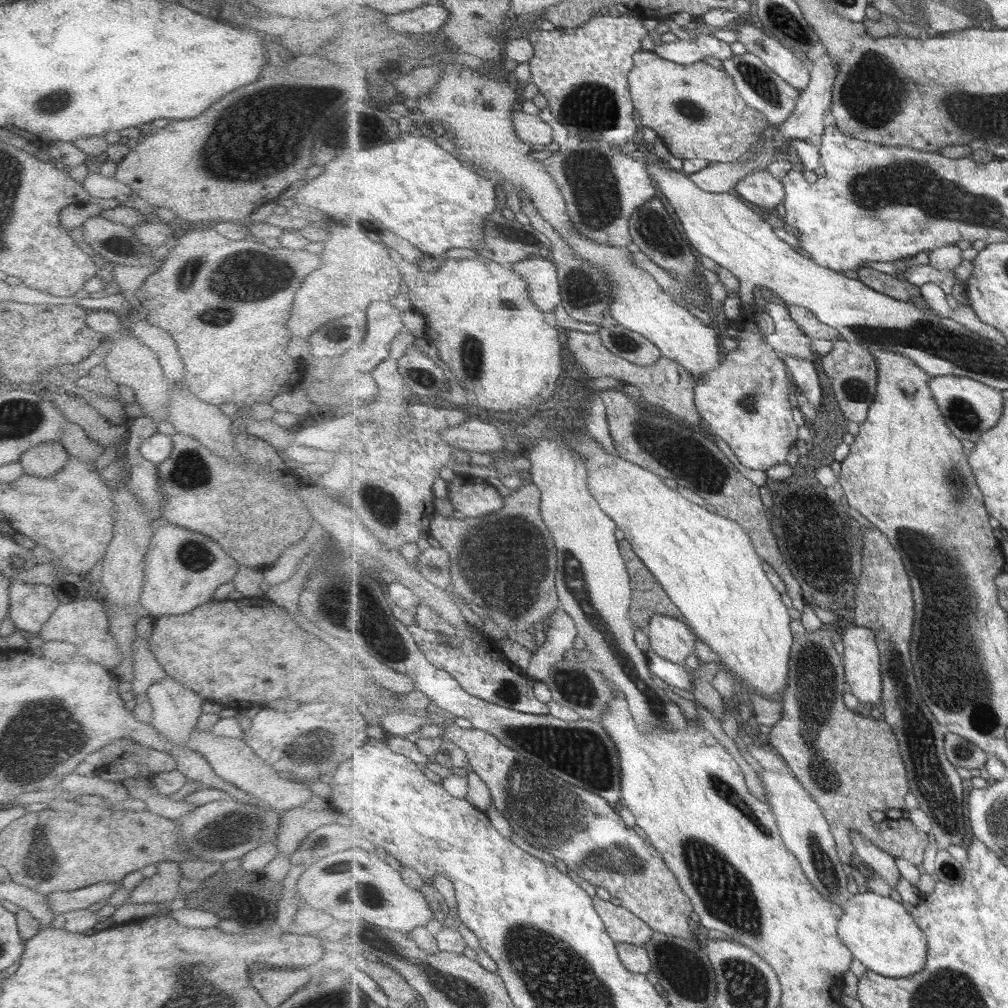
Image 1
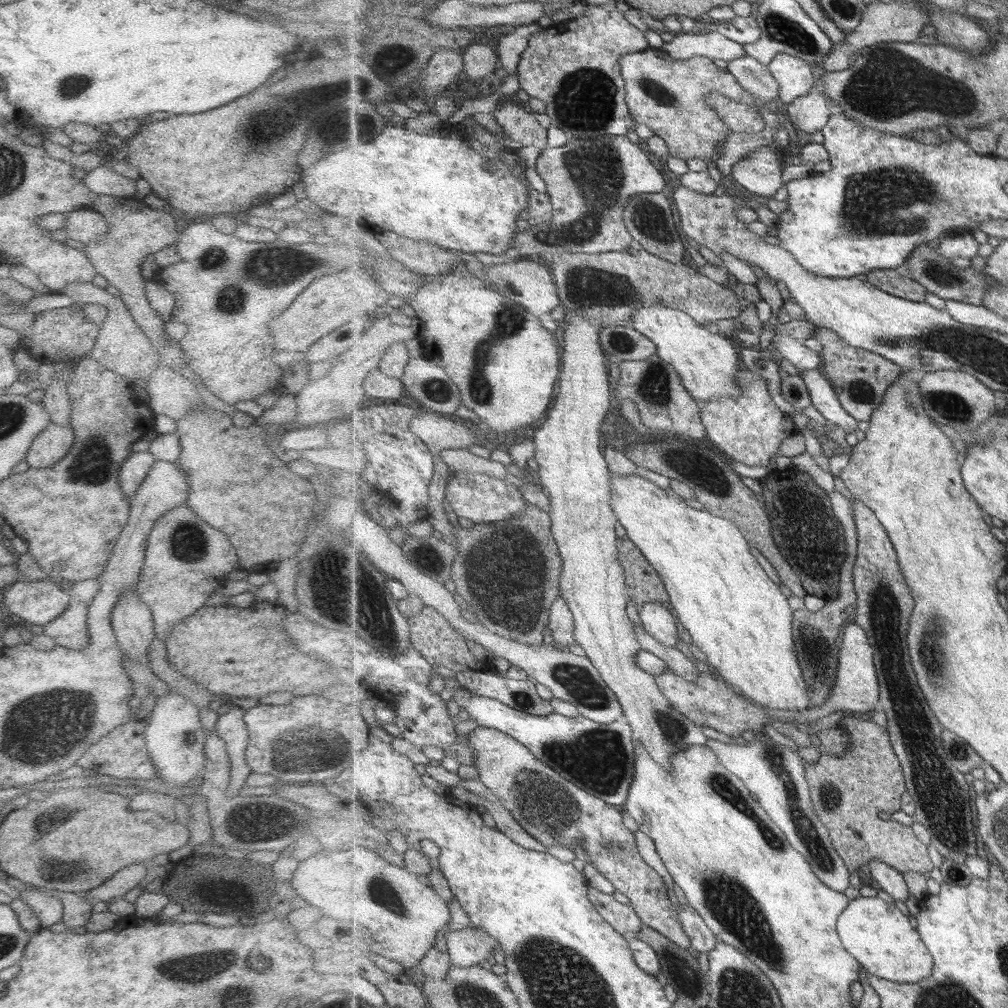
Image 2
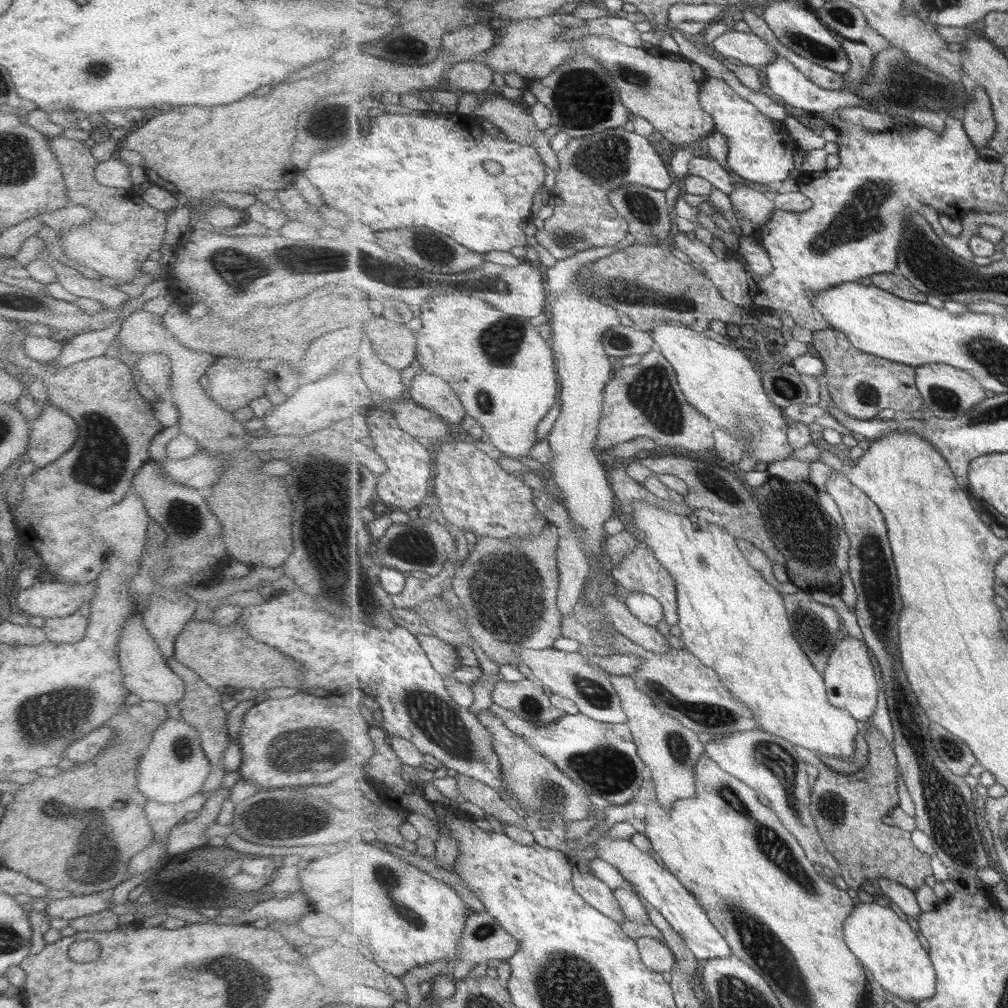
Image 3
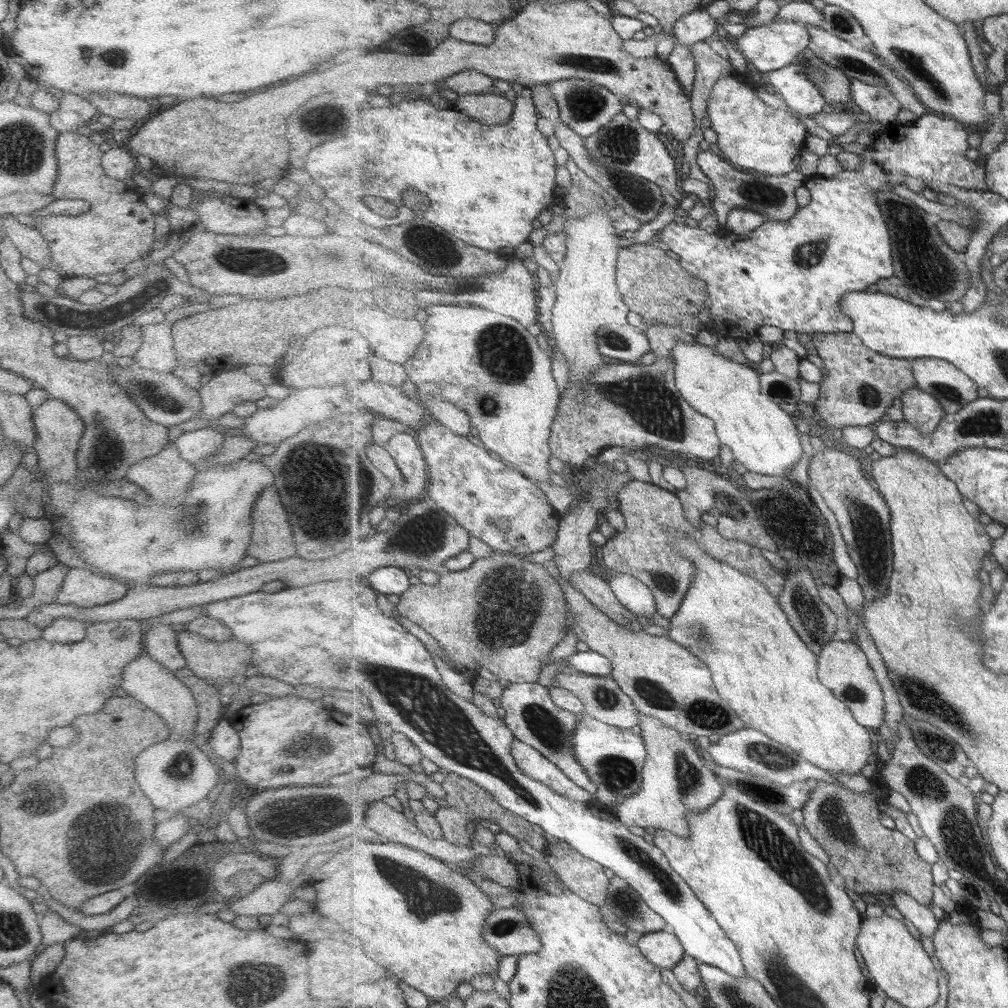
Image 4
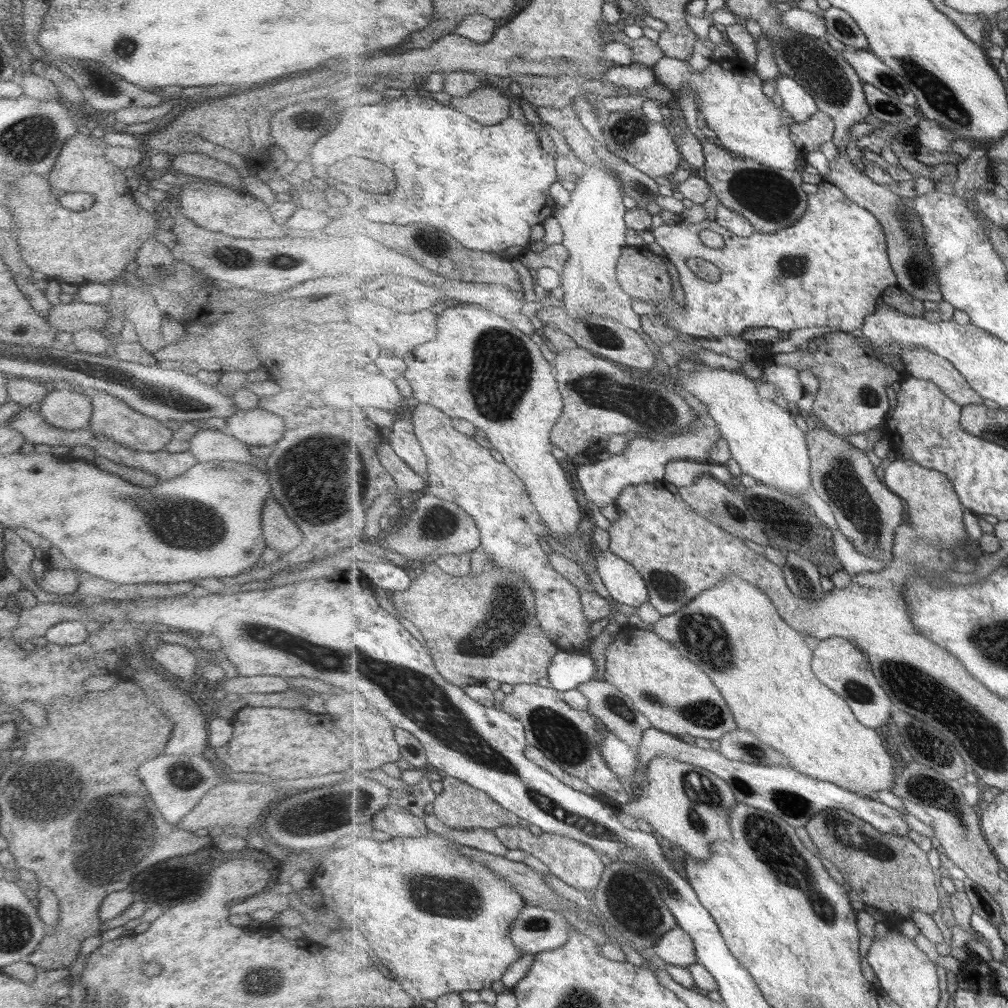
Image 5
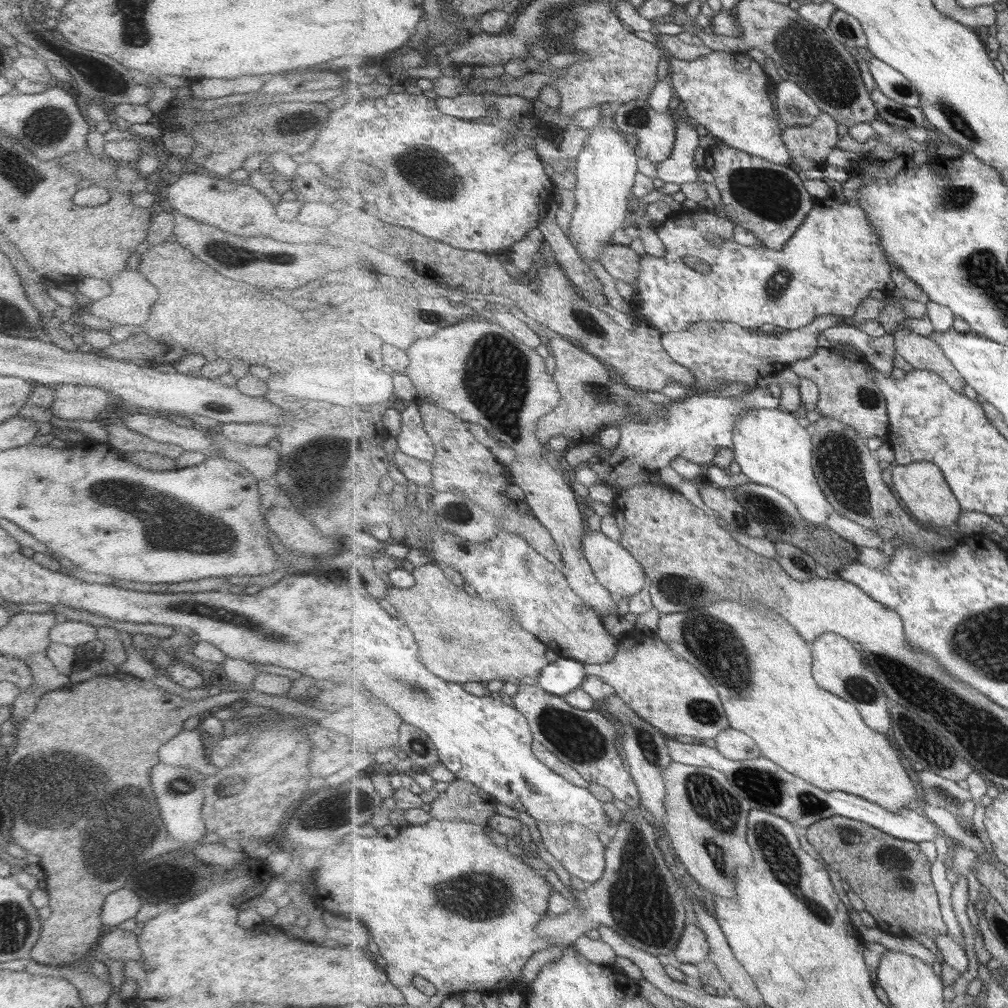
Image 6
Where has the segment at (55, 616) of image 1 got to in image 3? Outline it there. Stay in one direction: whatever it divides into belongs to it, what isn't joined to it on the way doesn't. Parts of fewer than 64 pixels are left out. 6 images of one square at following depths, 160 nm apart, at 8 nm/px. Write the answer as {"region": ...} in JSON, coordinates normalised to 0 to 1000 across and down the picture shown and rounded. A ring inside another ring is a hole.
{"region":[[[74,606],[63,612],[46,613],[41,623],[47,636],[73,638],[84,631],[86,618],[87,614]]]}

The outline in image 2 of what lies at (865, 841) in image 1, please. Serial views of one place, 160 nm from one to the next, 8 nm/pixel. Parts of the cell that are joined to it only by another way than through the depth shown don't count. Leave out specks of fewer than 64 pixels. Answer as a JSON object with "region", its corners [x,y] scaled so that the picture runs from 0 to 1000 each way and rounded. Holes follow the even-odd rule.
{"region":[[[864,852],[862,861],[865,871],[873,878],[873,881],[879,883],[882,888],[896,896],[902,891],[903,883],[898,870],[893,863],[876,855],[874,852]]]}

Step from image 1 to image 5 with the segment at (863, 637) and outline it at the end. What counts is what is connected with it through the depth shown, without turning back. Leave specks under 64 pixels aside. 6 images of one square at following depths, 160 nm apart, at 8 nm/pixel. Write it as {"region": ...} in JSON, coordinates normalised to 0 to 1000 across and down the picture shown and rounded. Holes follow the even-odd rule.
{"region":[[[836,632],[813,636],[813,641],[808,645],[806,664],[816,679],[821,680],[842,698],[849,712],[860,722],[867,723],[880,718],[884,712],[884,702],[887,702],[885,692],[870,677],[859,648],[850,639],[846,641]]]}

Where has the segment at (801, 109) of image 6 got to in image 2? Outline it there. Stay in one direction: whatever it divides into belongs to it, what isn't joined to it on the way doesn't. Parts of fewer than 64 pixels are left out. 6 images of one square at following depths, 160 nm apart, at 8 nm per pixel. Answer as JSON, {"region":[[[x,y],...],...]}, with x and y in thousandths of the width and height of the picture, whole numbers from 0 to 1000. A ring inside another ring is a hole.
{"region":[[[773,53],[767,58],[763,66],[767,77],[775,85],[773,95],[778,105],[786,102],[790,97],[803,94],[809,85],[808,64],[800,60]]]}

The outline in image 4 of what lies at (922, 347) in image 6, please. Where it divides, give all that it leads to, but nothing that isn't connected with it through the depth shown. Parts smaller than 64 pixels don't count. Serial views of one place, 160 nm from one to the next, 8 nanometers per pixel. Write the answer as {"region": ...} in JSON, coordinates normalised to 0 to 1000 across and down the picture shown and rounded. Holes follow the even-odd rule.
{"region":[[[906,356],[911,385],[925,391],[939,412],[971,396],[971,382],[948,362],[934,356]]]}

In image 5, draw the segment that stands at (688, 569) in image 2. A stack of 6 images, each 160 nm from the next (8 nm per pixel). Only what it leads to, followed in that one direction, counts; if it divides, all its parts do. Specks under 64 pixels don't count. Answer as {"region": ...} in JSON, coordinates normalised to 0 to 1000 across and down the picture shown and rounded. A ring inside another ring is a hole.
{"region":[[[723,571],[710,582],[695,587],[691,595],[675,606],[644,620],[658,635],[670,639],[684,655],[707,671],[707,677],[715,683],[719,694],[723,694],[733,722],[749,727],[753,734],[776,746],[789,764],[866,793],[870,784],[884,784],[889,775],[889,762],[886,763],[872,726],[860,722],[842,698],[811,673],[806,664],[808,645],[803,636],[777,613],[751,580],[735,571]]]}

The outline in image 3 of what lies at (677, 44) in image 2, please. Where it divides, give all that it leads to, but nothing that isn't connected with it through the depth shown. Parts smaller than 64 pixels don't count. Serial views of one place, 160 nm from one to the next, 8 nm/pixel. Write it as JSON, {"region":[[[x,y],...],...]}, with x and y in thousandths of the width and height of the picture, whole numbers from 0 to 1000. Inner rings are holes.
{"region":[[[726,29],[717,36],[711,37],[707,45],[708,50],[717,57],[733,59],[748,67],[755,64],[762,65],[772,57],[766,47],[761,46],[757,39],[745,32]]]}

